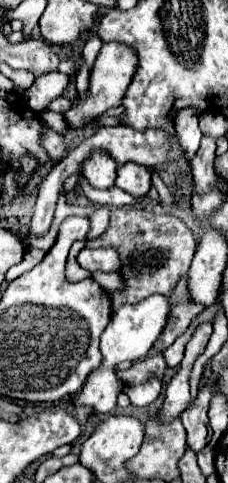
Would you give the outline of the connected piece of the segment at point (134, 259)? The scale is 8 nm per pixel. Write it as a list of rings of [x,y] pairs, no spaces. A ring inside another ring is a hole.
[[[116,207],[112,209],[112,217],[110,217],[110,225],[108,229],[98,237],[86,243],[88,247],[114,247],[120,255],[120,277],[126,285],[124,291],[114,291],[110,293],[112,299],[112,313],[126,305],[126,303],[138,303],[154,293],[164,295],[170,303],[172,303],[172,311],[168,315],[168,323],[162,331],[162,335],[158,337],[158,341],[154,343],[154,347],[160,351],[154,357],[148,357],[144,361],[136,361],[130,369],[126,371],[118,371],[118,379],[124,385],[138,385],[144,383],[150,377],[164,377],[166,371],[166,361],[162,359],[162,351],[166,347],[170,347],[170,343],[180,337],[186,327],[190,325],[190,321],[204,309],[202,305],[194,305],[188,297],[188,269],[196,251],[196,241],[192,231],[174,215],[156,215],[156,213],[148,213],[144,209],[134,209],[134,207]],[[148,251],[164,251],[164,253],[148,253]]]

